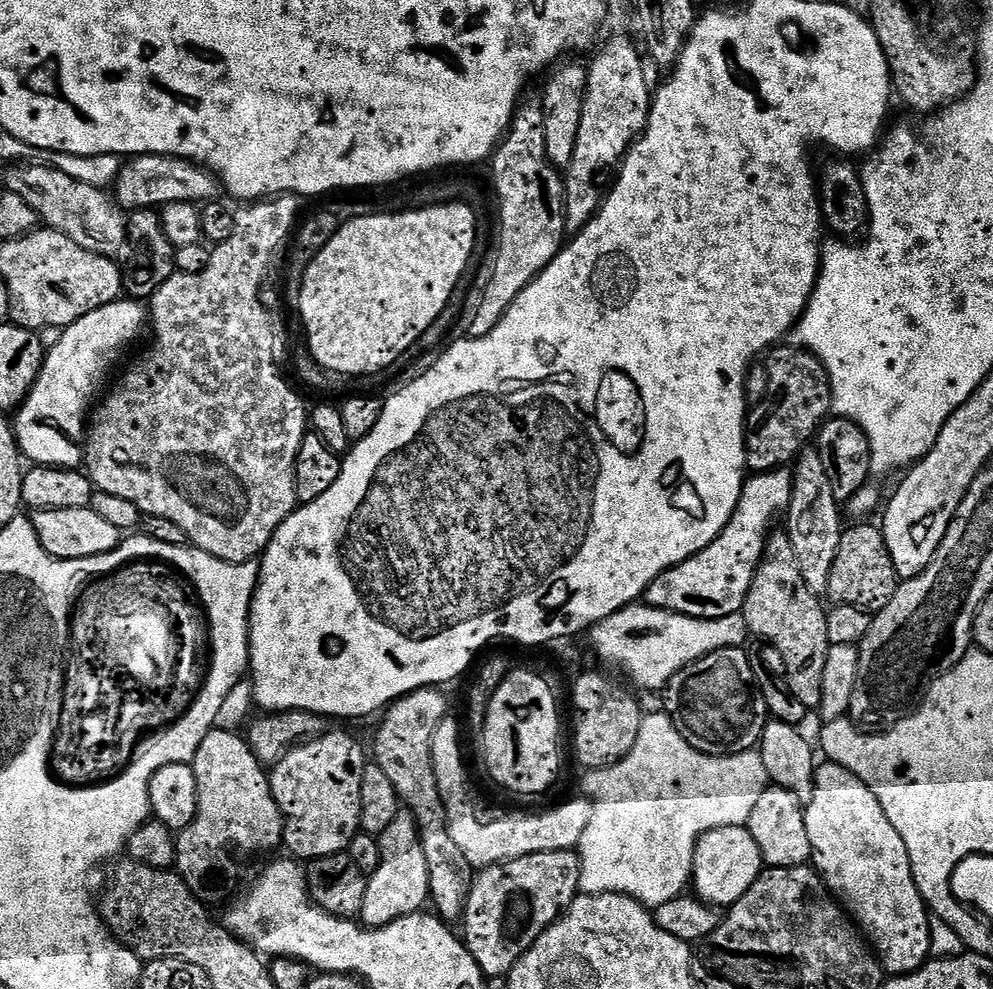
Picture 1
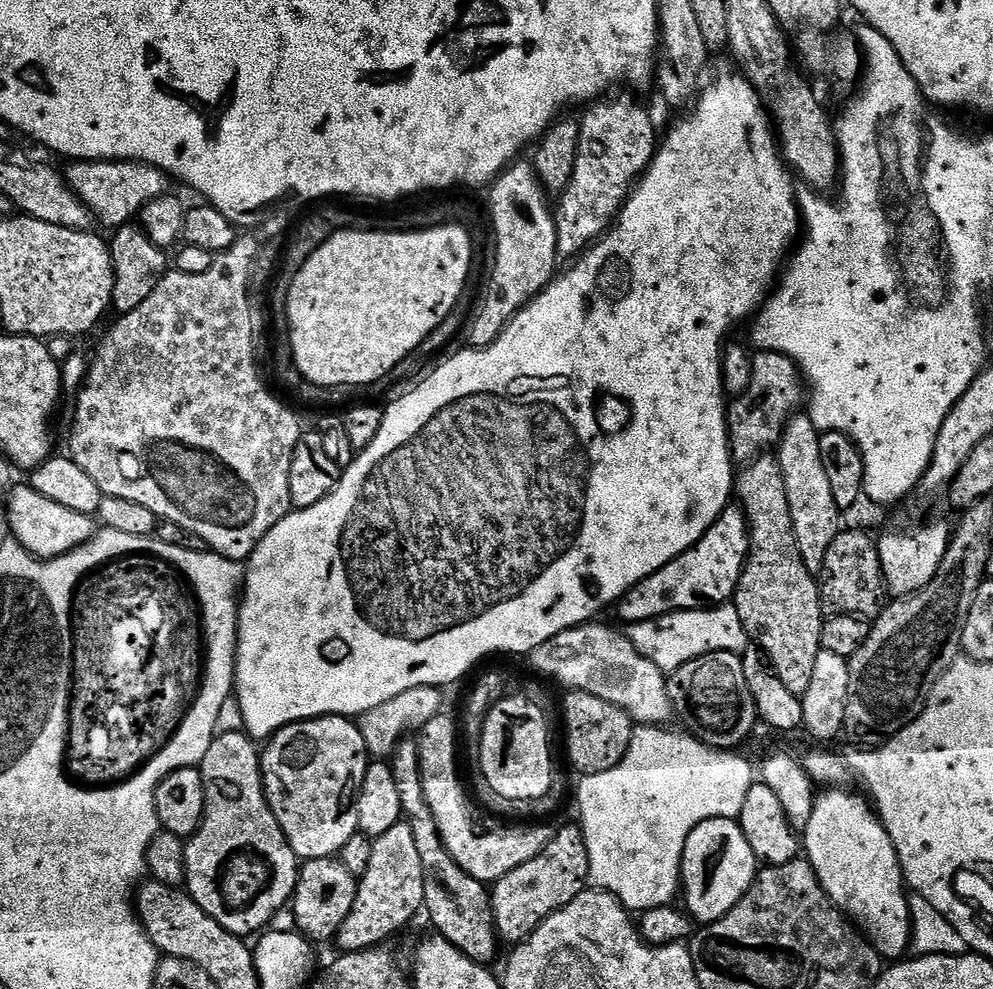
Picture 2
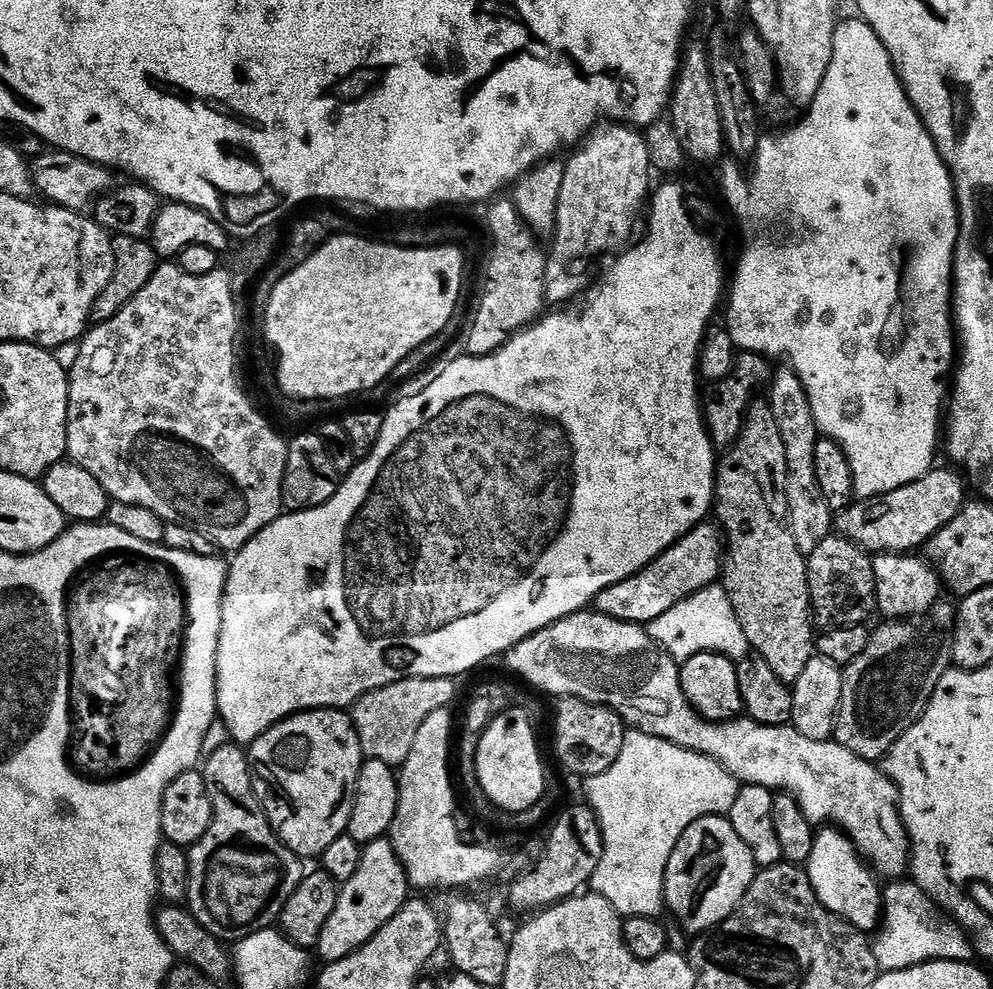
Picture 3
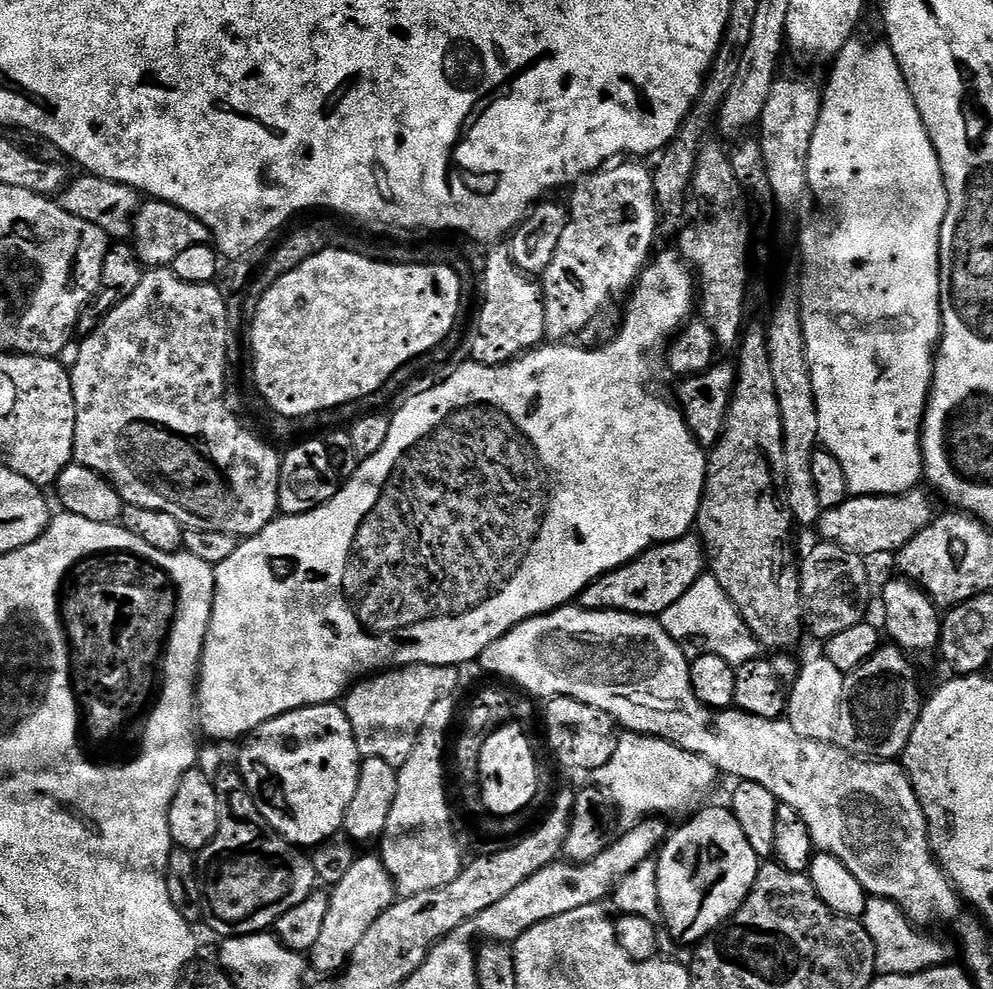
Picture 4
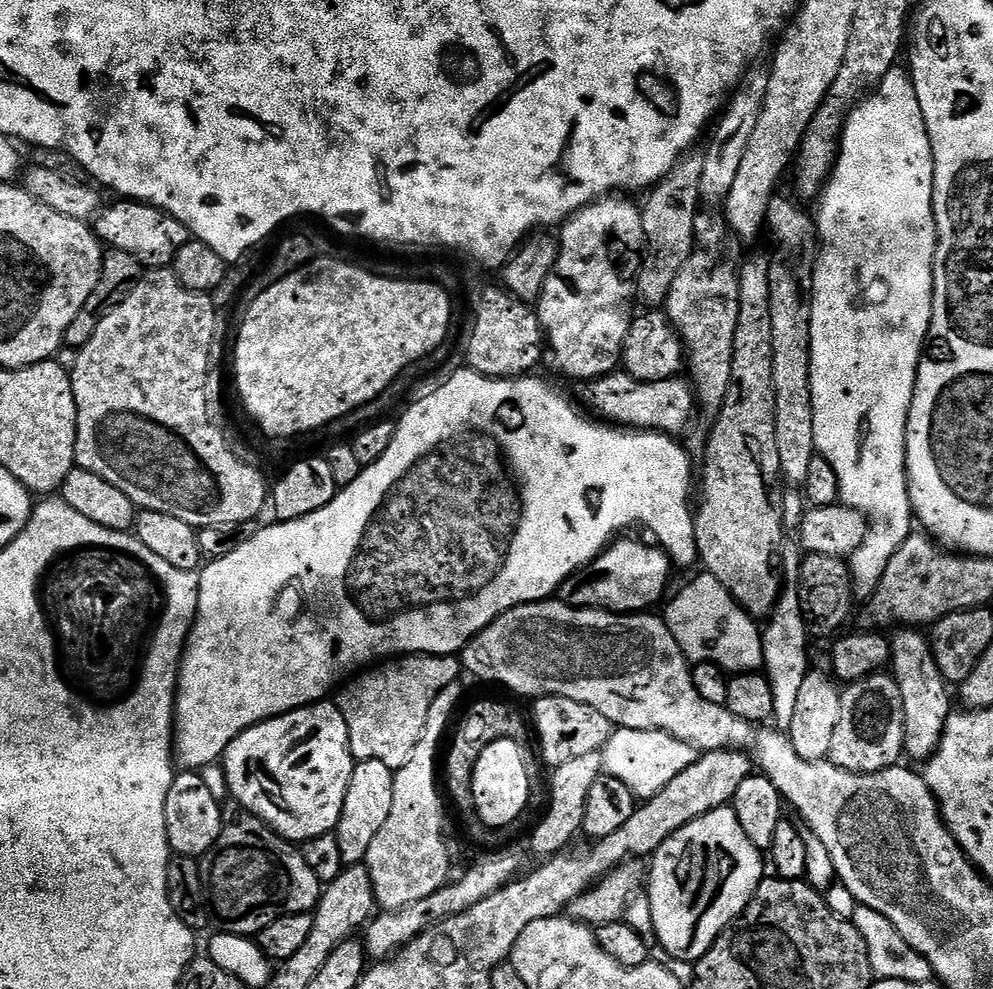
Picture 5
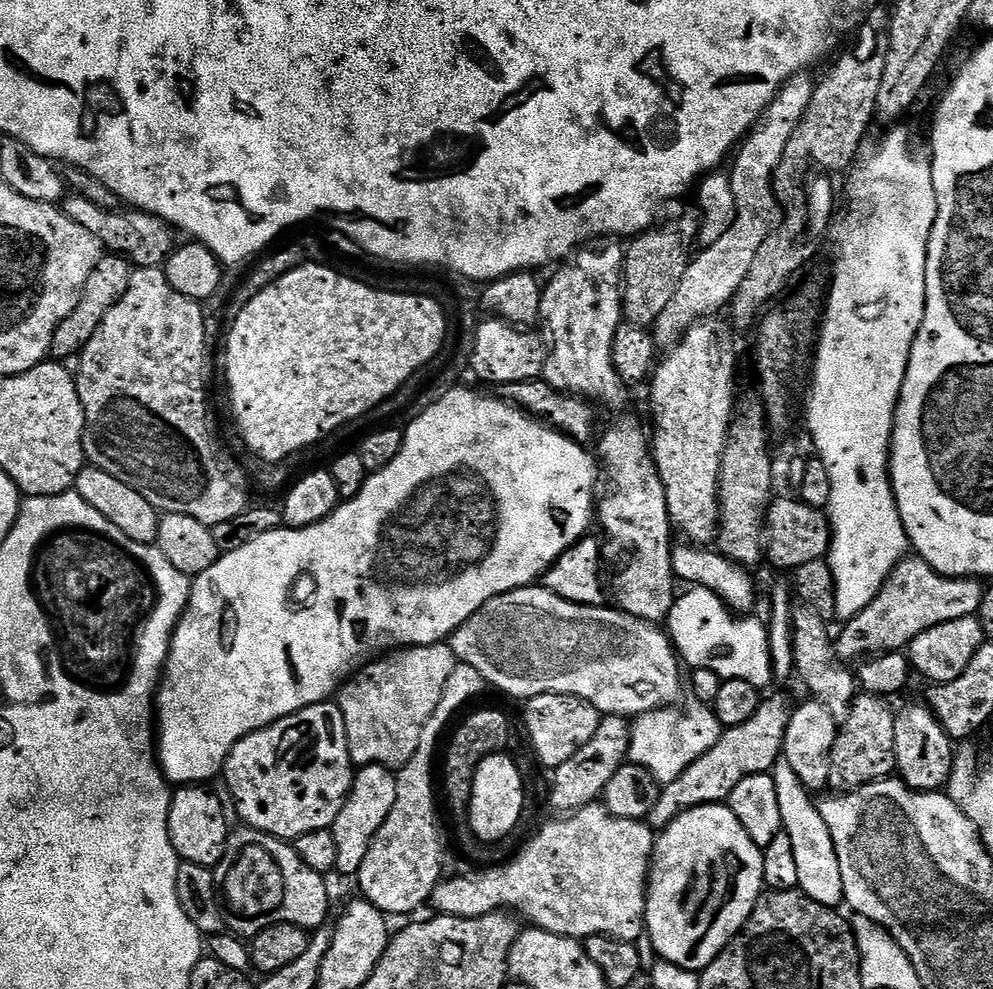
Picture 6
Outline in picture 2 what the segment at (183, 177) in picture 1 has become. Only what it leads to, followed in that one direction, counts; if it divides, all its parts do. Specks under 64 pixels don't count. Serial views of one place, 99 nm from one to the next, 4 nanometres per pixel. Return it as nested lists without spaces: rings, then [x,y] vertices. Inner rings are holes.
[[[78,160],[69,165],[66,171],[68,184],[91,210],[95,223],[105,224],[111,230],[119,230],[135,221],[154,198],[170,192],[168,173],[142,160]]]

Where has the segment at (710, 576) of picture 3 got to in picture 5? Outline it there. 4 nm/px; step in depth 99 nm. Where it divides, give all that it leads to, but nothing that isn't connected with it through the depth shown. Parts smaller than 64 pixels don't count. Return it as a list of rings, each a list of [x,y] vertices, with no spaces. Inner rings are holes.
[[[628,538],[613,539],[592,563],[575,572],[560,587],[559,599],[571,608],[594,608],[617,614],[644,614],[655,609],[652,607],[665,599],[668,575],[674,572],[674,565],[663,548],[624,539]]]

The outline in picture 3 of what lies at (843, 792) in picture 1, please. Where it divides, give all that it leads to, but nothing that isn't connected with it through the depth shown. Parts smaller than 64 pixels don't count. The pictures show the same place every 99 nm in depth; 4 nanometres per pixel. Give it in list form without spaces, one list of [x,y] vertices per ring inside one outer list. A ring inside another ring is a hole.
[[[824,826],[815,833],[807,856],[806,871],[817,896],[827,898],[832,895],[836,899],[835,907],[842,913],[843,919],[863,933],[871,933],[882,920],[882,884],[875,871],[856,851],[855,844],[839,827]]]

